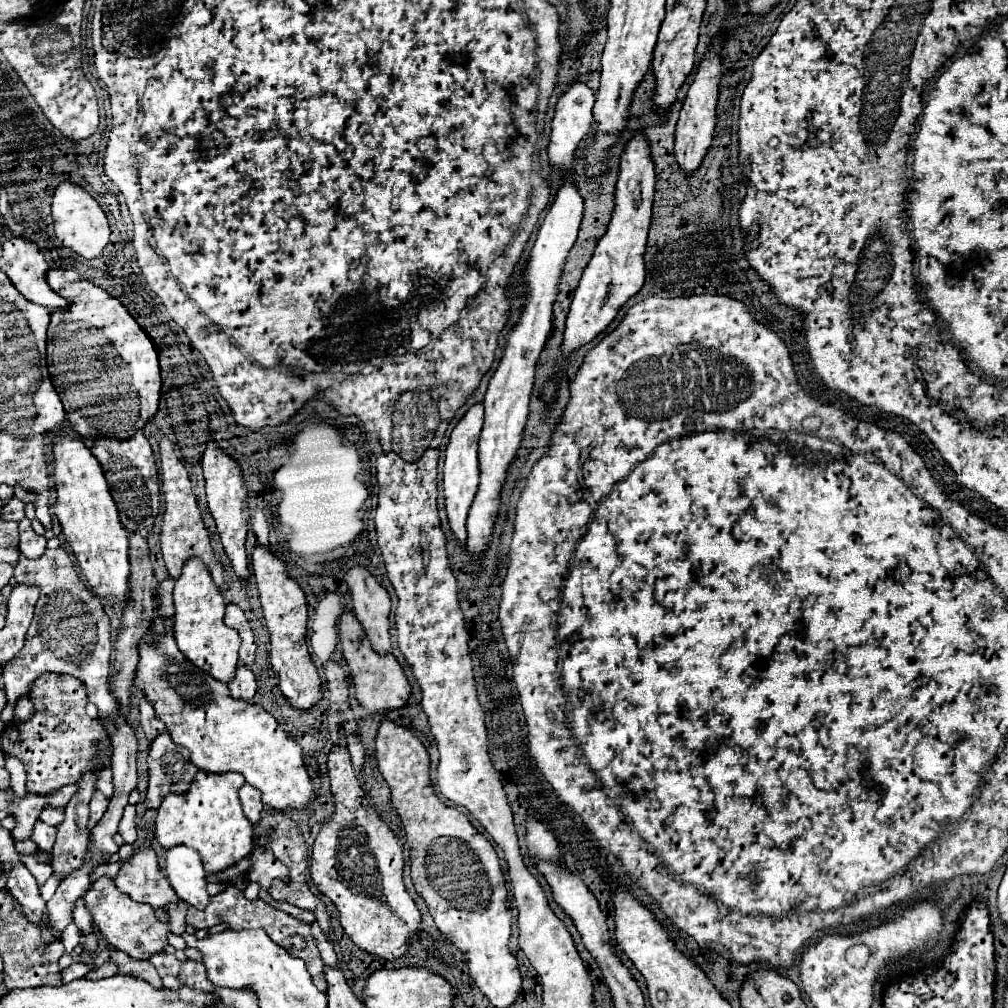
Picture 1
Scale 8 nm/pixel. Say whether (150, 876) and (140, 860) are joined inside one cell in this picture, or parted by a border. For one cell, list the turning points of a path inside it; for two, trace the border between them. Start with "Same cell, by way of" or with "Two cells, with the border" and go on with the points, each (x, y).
Same cell, by way of (149, 870)

